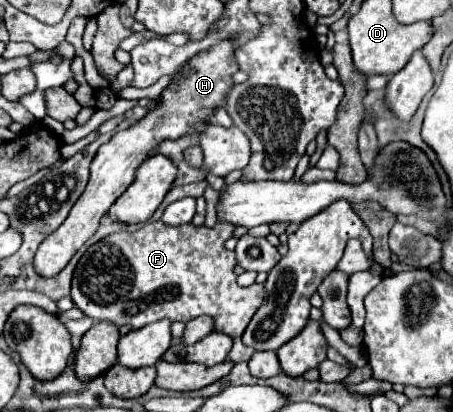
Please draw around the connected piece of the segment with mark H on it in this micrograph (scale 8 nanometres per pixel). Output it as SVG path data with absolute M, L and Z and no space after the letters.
M219 42L217 46L209 48L207 52L193 58L193 62L187 62L181 70L183 78L175 84L171 84L161 94L159 106L149 112L143 120L133 124L127 130L115 132L113 138L103 144L91 164L91 178L85 188L85 194L75 202L73 210L65 218L65 222L49 234L35 254L35 272L43 278L57 276L69 260L75 256L75 252L97 232L99 220L103 214L107 214L109 206L125 192L125 188L133 182L137 166L153 152L153 148L167 138L179 138L187 132L197 132L201 126L205 126L207 118L211 118L213 108L223 106L223 98L233 86L231 76L237 72L237 62L233 62L233 50L235 46L231 42Z

